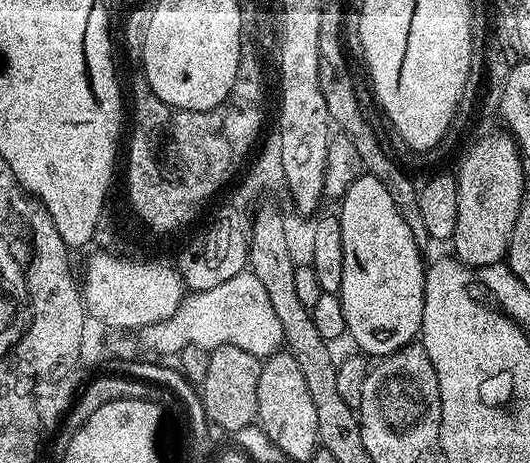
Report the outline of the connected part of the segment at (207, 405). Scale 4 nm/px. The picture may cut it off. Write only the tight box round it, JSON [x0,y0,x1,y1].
[200,346,262,432]

